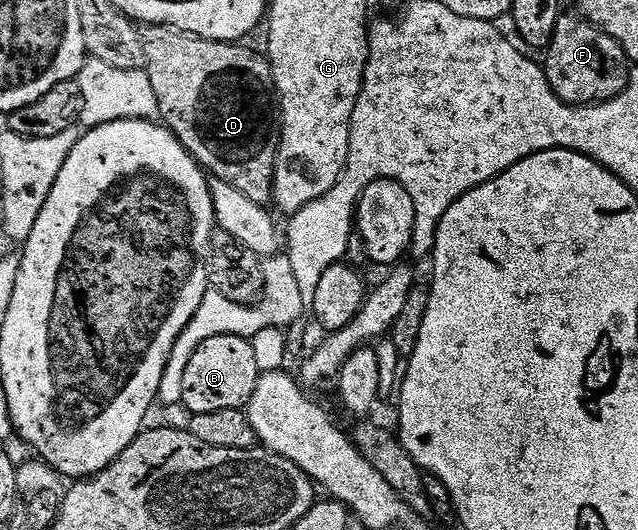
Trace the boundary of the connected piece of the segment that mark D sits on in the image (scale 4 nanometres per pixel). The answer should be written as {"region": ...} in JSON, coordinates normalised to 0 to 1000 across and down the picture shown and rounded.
{"region":[[[224,43],[215,51],[215,62],[227,94],[224,132],[249,191],[246,215],[251,230],[265,242],[265,249],[296,283],[332,336],[356,342],[356,349],[368,349],[368,357],[393,372],[393,379],[411,387],[426,385],[434,283],[440,272],[440,228],[434,162],[420,109],[411,98],[408,104],[382,89],[386,83],[378,77],[351,81],[335,74],[313,74],[310,66],[262,47]]]}

